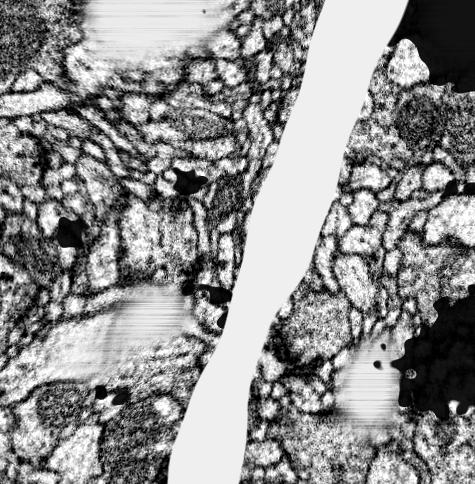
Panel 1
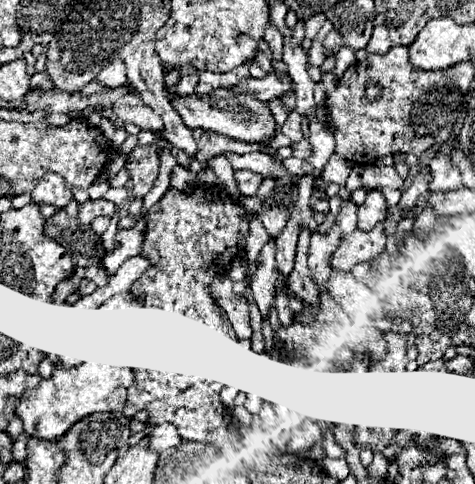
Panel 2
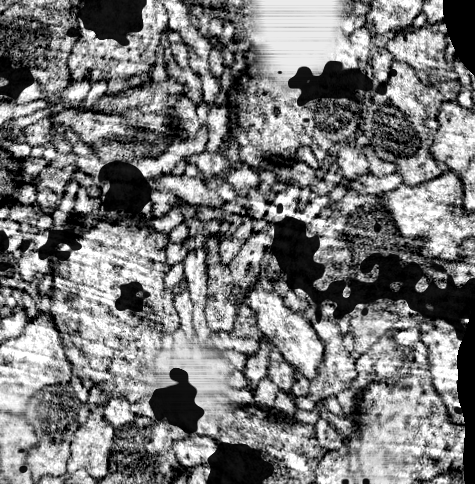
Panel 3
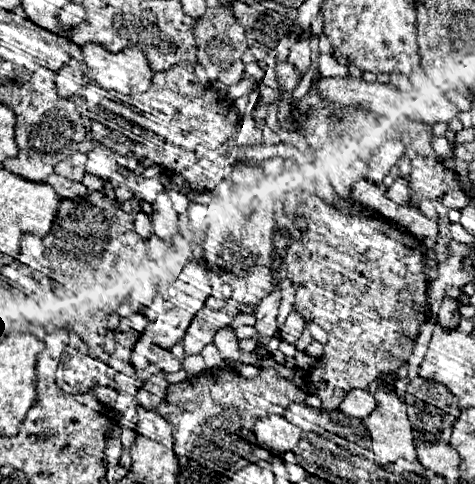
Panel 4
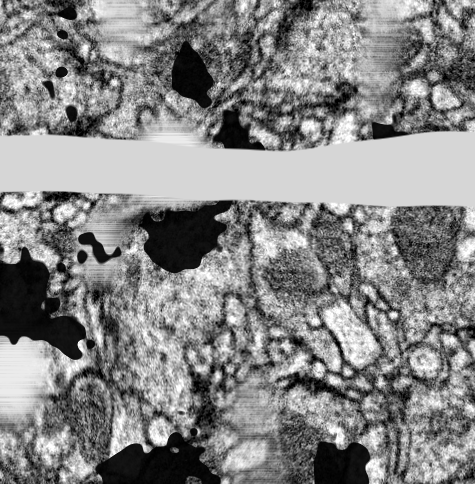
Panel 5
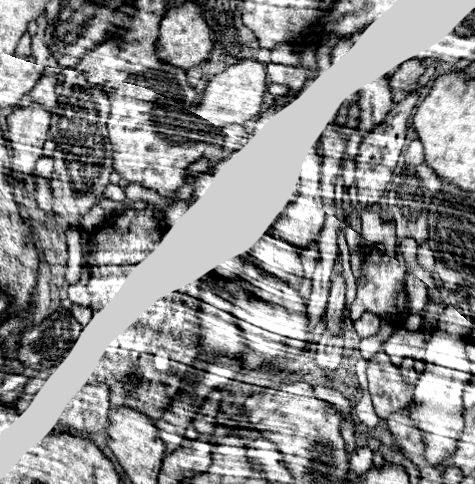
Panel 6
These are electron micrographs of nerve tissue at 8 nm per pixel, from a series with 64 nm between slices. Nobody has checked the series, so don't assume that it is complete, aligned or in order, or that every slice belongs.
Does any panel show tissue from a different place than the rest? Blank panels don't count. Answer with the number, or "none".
6

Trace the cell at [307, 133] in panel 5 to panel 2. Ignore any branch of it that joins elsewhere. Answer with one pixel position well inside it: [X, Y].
[345, 221]

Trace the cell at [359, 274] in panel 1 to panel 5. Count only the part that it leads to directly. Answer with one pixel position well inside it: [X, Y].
[359, 347]

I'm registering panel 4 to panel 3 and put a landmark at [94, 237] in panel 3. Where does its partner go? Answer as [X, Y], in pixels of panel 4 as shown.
[385, 223]

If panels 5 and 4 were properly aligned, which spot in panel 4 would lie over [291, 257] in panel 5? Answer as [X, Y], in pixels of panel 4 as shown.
[235, 240]

